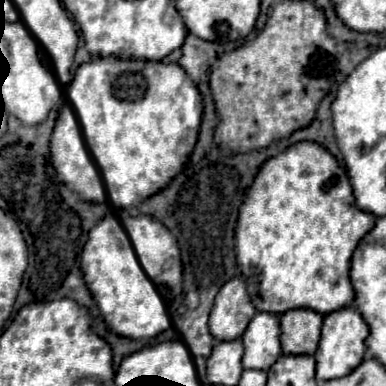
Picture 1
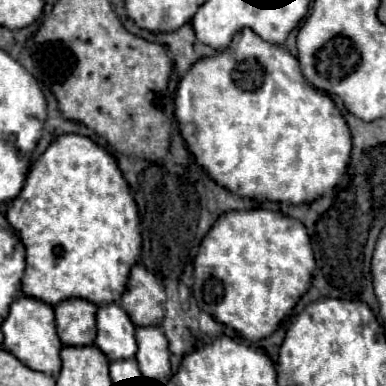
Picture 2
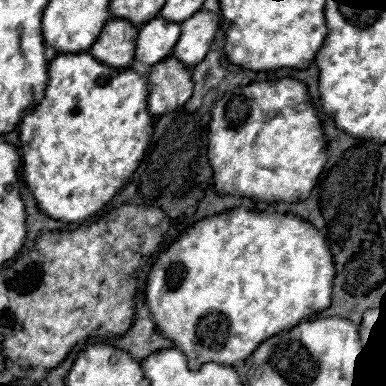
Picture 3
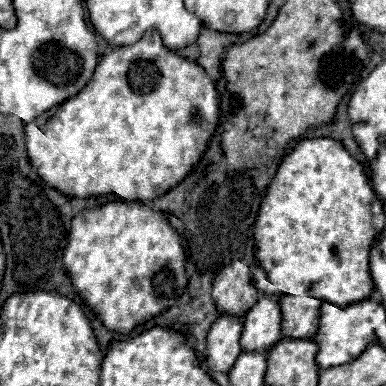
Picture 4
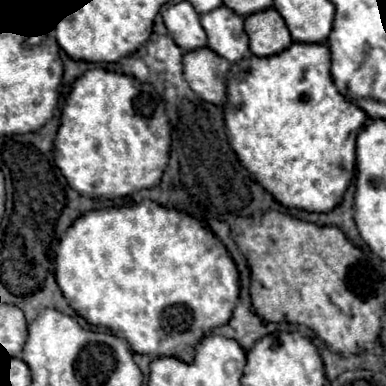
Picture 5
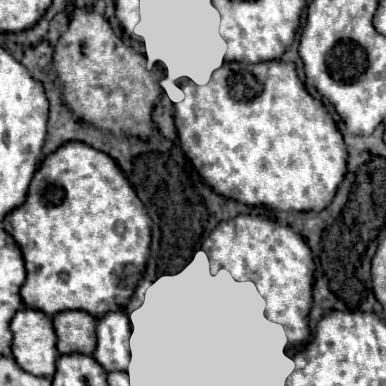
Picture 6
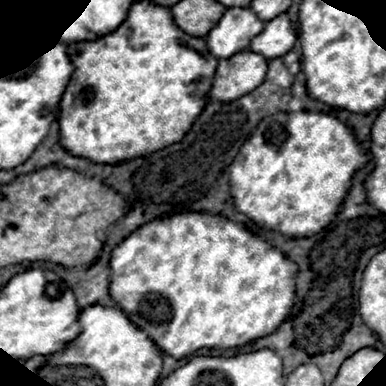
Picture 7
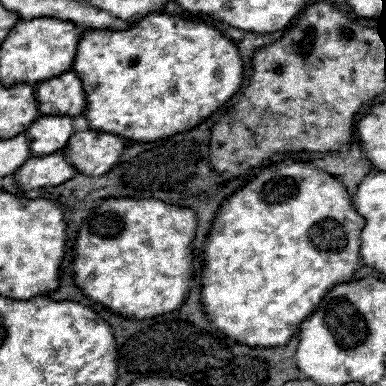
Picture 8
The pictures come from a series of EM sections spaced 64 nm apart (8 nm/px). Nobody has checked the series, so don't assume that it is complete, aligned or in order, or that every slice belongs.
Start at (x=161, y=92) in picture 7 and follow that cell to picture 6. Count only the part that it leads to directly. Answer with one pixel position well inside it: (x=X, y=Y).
(x=85, y=238)

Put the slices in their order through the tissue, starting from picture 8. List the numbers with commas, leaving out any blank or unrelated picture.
8, 3, 4, 2, 5, 1, 7, 6

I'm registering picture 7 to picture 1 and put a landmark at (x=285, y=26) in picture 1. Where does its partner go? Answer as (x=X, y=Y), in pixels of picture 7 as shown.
(x=4, y=251)

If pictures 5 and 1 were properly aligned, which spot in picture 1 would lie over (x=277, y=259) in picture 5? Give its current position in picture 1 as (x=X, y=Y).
(x=244, y=109)

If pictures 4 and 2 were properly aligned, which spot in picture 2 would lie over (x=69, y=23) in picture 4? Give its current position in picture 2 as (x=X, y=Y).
(x=324, y=18)

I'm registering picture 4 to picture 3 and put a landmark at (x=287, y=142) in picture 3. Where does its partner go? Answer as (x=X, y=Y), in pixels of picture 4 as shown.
(x=107, y=263)

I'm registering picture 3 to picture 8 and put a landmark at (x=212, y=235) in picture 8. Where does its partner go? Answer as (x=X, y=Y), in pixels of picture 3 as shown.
(x=230, y=219)

